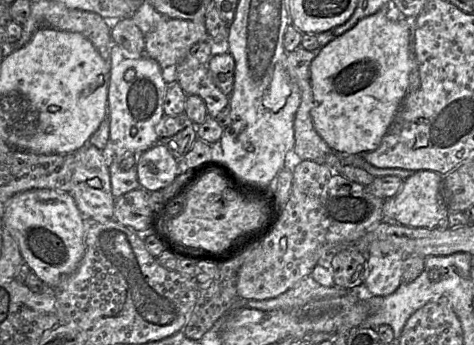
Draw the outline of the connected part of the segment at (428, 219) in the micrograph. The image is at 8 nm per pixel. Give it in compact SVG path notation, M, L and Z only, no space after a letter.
M416 171L404 180L401 190L395 196L384 200L383 219L393 220L408 227L436 228L439 221L449 213L442 194L442 181L443 176L436 172Z

